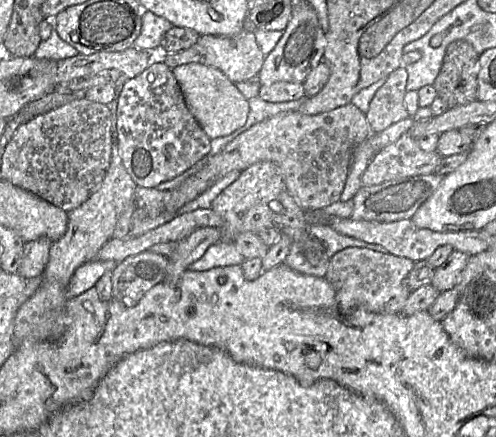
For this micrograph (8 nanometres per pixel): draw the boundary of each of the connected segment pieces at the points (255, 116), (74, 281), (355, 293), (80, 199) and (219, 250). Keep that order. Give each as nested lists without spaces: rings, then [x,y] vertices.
[[[258,96],[248,99],[250,110],[245,124],[229,135],[212,139],[210,150],[214,149],[215,151],[216,147],[218,147],[219,145],[224,144],[227,141],[228,143],[231,142],[237,136],[247,131],[251,126],[256,123],[259,123],[280,113],[297,111],[306,98],[307,97],[303,97],[293,101],[276,103],[264,101]]]
[[[92,259],[76,268],[67,287],[66,299],[72,299],[94,287],[96,281],[106,271],[111,271],[116,265],[115,261]]]
[[[349,247],[337,252],[331,259],[325,278],[337,292],[341,311],[351,312],[357,308],[379,314],[401,313],[411,291],[406,278],[415,262],[387,252],[379,252],[367,247]]]
[[[79,95],[18,127],[2,156],[1,179],[70,212],[84,203],[105,177],[112,152],[110,129],[107,104]]]
[[[220,240],[211,245],[201,258],[189,266],[188,270],[200,272],[216,267],[242,266],[245,260],[232,241]]]

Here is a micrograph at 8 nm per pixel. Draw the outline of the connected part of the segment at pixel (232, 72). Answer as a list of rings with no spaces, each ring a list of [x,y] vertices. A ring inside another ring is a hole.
[[[245,29],[234,36],[202,35],[190,48],[164,54],[161,56],[161,60],[171,69],[188,63],[204,64],[220,70],[235,84],[247,80],[257,80],[265,56],[256,43],[254,29]]]

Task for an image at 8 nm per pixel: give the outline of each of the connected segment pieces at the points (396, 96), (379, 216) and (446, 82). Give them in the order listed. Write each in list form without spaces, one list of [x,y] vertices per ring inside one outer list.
[[[400,66],[376,91],[366,113],[371,133],[382,132],[391,125],[410,117],[404,102],[407,80],[407,69]]]
[[[433,173],[361,187],[352,198],[354,208],[350,219],[378,222],[394,222],[411,219],[421,205],[435,192],[443,178],[444,176]]]
[[[457,40],[448,45],[433,85],[449,108],[477,101],[479,56],[465,40]]]

